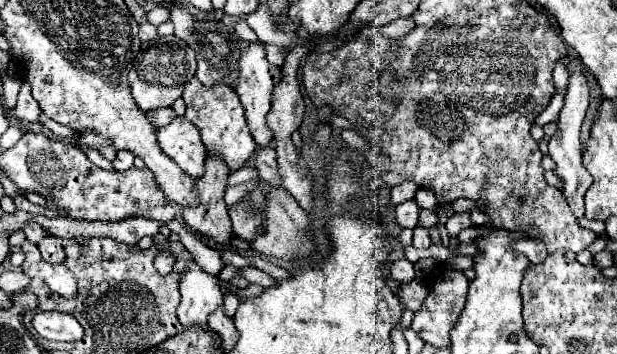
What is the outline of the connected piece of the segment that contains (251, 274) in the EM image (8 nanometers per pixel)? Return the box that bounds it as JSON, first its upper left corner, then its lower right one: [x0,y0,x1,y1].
[238,267,274,287]

